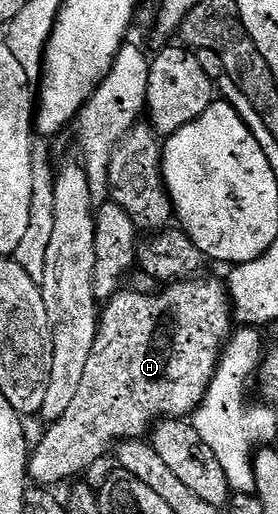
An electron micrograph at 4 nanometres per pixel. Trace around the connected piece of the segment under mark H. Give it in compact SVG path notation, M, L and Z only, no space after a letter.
M194 279L191 281L178 281L176 283L169 283L164 286L165 289L162 293L125 293L126 291L118 291L113 294L112 297L108 298L104 302L103 308L100 310L99 313L99 320L97 323L97 334L95 335L95 347L91 347L91 356L87 358L87 368L83 370L83 379L79 382L79 392L75 394L75 400L72 401L71 407L67 407L67 411L63 411L63 415L61 416L58 421L52 422L48 426L49 429L46 431L45 434L41 437L41 442L34 444L32 446L30 455L29 455L29 475L28 480L30 482L36 483L38 486L41 487L57 487L53 485L57 485L60 481L69 481L72 482L74 479L72 477L77 477L80 475L84 469L89 469L92 467L93 464L96 463L97 460L100 459L101 456L104 455L105 452L112 450L114 446L122 441L135 441L141 438L144 438L146 434L152 430L154 424L159 421L164 421L166 419L185 419L188 418L190 415L196 413L197 409L201 406L201 400L205 397L205 391L208 389L209 384L213 381L213 377L217 373L217 365L221 361L221 354L224 353L226 345L229 343L229 339L231 336L231 328L229 329L229 325L231 326L231 302L229 299L229 294L227 292L227 285L224 280L221 281L201 281L202 279Z

